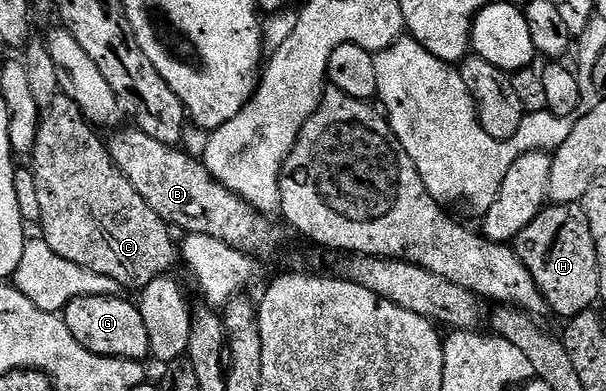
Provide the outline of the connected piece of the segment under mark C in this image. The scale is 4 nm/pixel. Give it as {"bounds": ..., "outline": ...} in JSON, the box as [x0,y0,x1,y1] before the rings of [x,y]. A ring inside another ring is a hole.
{"bounds":[32,94,180,290],"outline":[[[59,94],[52,102],[52,106],[48,106],[41,113],[41,120],[38,123],[38,133],[36,134],[35,146],[32,153],[32,171],[36,180],[36,191],[40,198],[40,221],[41,239],[48,242],[48,246],[52,246],[52,250],[56,250],[56,254],[60,254],[60,258],[68,258],[68,262],[76,262],[76,266],[80,266],[84,270],[92,270],[92,274],[104,274],[104,278],[112,278],[117,282],[119,289],[135,288],[141,290],[147,288],[156,278],[173,273],[175,270],[174,263],[177,265],[180,260],[180,248],[174,244],[175,233],[172,231],[171,225],[160,218],[160,214],[156,214],[156,210],[152,210],[152,206],[148,206],[148,202],[144,202],[144,198],[140,198],[140,194],[136,194],[136,186],[132,186],[128,182],[128,178],[117,168],[116,162],[110,157],[110,149],[107,141],[97,136],[95,125],[87,120],[86,115],[80,110],[80,106],[76,106],[76,102],[72,102],[72,98]]]}

